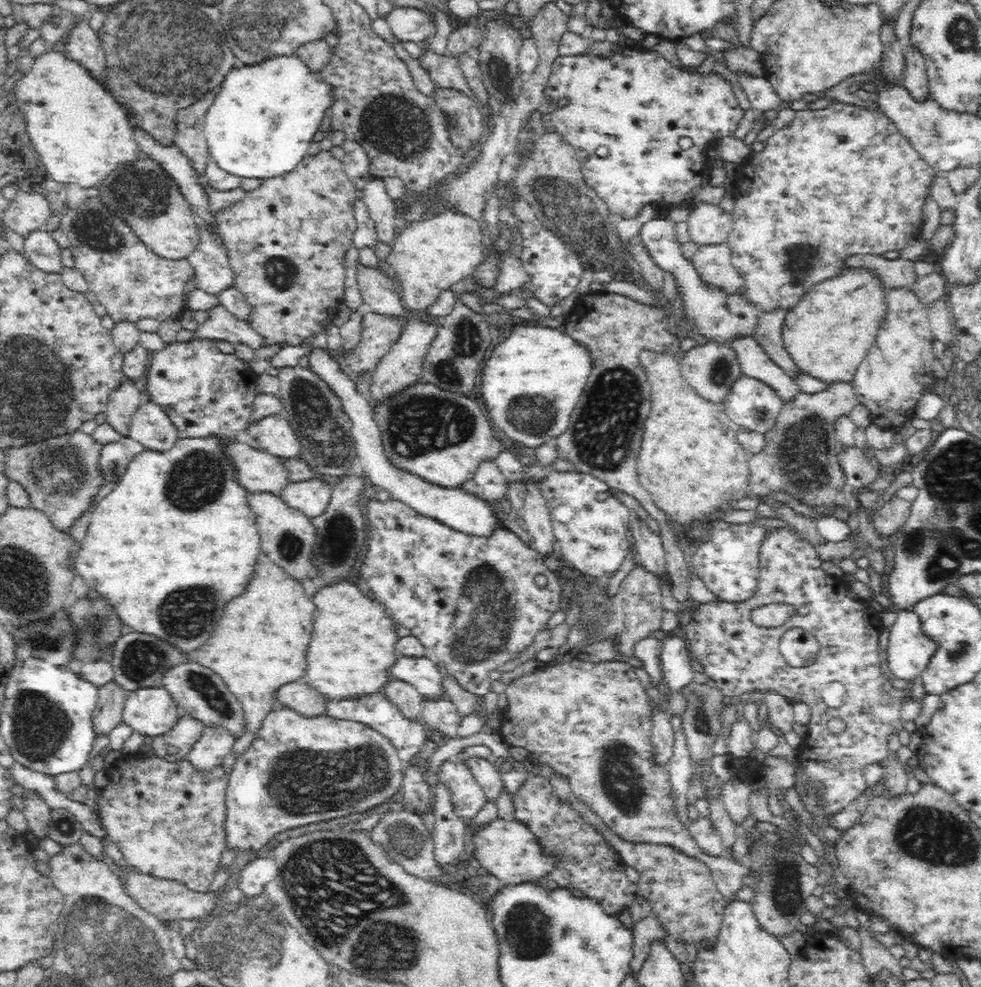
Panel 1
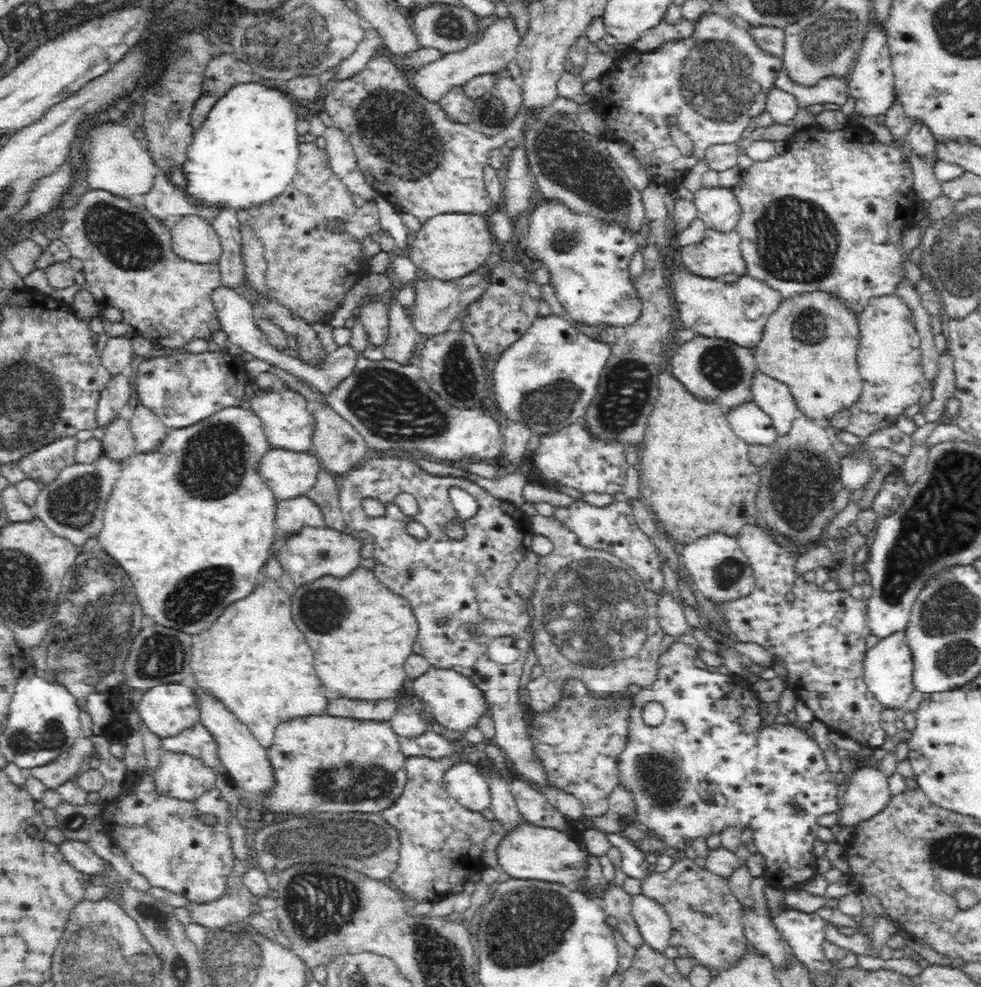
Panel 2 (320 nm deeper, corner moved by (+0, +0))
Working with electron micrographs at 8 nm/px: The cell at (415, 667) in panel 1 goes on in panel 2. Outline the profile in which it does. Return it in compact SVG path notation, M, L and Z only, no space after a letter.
M432 666L426 669L426 672L413 678L409 694L416 701L428 704L435 722L460 733L469 726L476 725L478 718L487 713L483 692L474 686L469 677L450 669Z

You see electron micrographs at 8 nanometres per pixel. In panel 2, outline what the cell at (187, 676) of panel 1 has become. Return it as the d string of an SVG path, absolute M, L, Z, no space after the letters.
M198 683L196 686L192 686L191 690L198 705L196 722L206 728L215 740L217 758L225 768L226 773L232 777L234 785L254 794L271 787L274 784L273 771L267 757L267 749L257 741L253 732L226 707L226 703L222 699L212 695L210 691L206 691Z

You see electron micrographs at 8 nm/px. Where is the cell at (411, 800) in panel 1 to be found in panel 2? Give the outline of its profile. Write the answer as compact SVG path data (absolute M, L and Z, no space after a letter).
M464 750L461 754L457 751L441 756L439 759L424 755L405 757L404 769L407 772L407 781L402 794L391 804L390 808L380 812L386 821L390 821L392 825L396 825L400 829L400 843L402 843L400 866L388 881L402 890L413 903L430 902L434 904L450 893L456 882L464 883L474 874L484 871L480 865L481 852L486 837L491 831L491 821L486 819L482 813L472 812L460 805L458 801L453 802L451 796L447 794L444 784L445 772L460 763L466 763Z

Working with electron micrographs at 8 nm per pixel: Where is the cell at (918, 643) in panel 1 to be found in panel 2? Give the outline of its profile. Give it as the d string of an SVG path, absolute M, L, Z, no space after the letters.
M905 630L881 638L865 654L864 681L868 685L868 690L874 693L876 699L882 703L883 708L901 707L910 698L910 694L915 690L913 670L912 649L910 649Z

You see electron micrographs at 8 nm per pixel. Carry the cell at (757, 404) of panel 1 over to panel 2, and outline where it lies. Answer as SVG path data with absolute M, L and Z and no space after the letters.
M753 399L738 403L727 412L727 420L734 432L749 445L771 447L779 438L772 417Z

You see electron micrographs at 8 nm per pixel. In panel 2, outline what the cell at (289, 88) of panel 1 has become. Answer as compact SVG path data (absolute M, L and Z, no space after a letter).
M246 82L232 86L209 110L200 128L194 131L193 144L190 144L182 164L190 177L186 191L200 201L198 206L218 208L230 205L236 210L248 209L254 203L268 202L282 194L298 172L301 143L296 128L298 120L303 117L302 105L301 101L274 84Z

